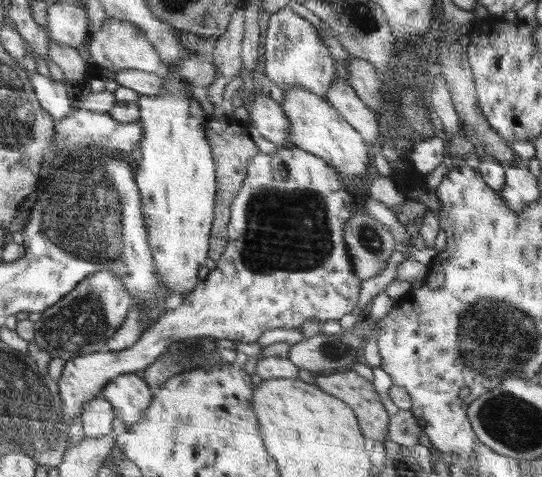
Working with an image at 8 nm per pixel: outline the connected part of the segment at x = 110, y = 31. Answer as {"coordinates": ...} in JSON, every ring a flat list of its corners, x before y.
{"coordinates":[[108,17,102,23,101,31,94,33,94,38,90,41,90,53,92,66,97,69,106,68,114,72,142,70,164,74,165,65,154,44,146,39,144,33,134,23,128,23,128,21]]}

